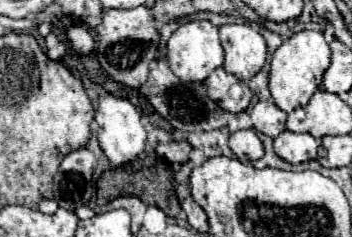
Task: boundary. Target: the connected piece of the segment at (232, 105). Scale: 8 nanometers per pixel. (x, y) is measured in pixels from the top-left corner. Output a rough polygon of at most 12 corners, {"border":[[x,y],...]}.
{"border":[[222,67],[204,83],[208,97],[230,113],[248,109],[250,87]]}

